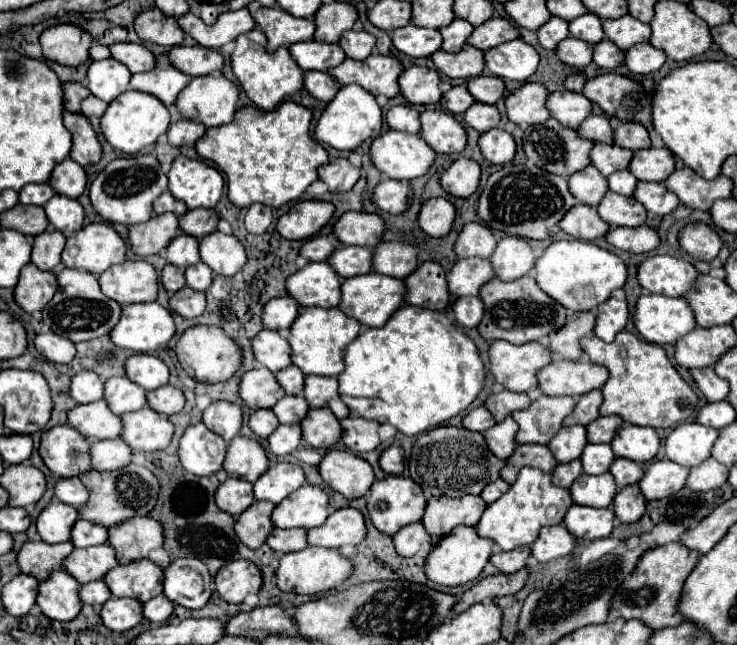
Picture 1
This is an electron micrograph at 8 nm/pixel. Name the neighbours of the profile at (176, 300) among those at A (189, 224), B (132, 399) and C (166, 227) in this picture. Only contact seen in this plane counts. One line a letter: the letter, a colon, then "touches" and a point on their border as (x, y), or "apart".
A: apart
B: apart
C: apart

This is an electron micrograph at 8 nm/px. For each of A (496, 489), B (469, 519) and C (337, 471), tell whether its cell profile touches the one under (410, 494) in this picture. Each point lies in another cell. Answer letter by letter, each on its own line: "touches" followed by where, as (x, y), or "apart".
A: apart
B: touches (424, 509)
C: touches (369, 488)

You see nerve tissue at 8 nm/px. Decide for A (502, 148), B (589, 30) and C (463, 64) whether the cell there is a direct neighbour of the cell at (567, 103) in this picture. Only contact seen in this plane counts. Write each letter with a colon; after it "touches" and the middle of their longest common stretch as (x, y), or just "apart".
A: apart
B: apart
C: apart

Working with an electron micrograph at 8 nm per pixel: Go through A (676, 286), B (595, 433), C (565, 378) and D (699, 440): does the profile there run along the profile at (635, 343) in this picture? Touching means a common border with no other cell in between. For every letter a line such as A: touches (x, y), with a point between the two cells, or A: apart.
A: apart
B: touches (614, 414)
C: touches (600, 366)
D: touches (678, 424)

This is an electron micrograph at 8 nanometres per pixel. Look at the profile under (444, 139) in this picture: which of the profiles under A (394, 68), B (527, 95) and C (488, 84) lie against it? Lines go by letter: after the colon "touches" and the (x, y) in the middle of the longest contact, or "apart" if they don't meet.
A: apart
B: apart
C: apart

